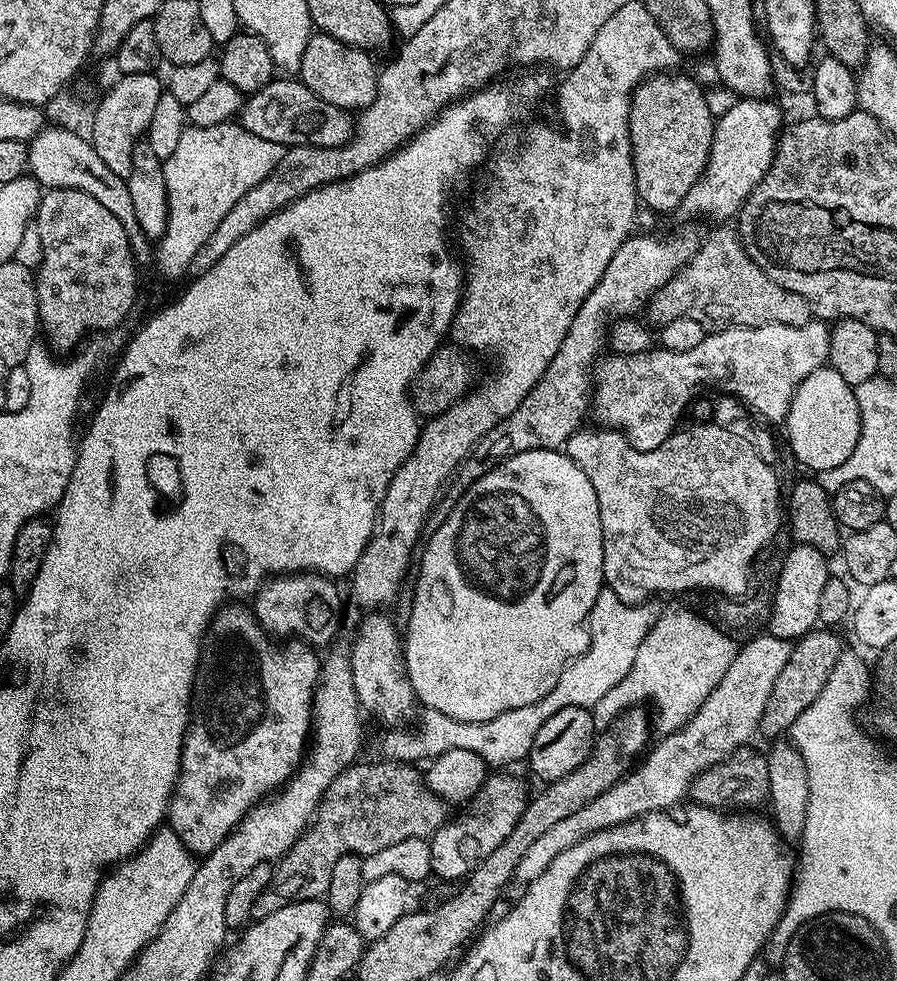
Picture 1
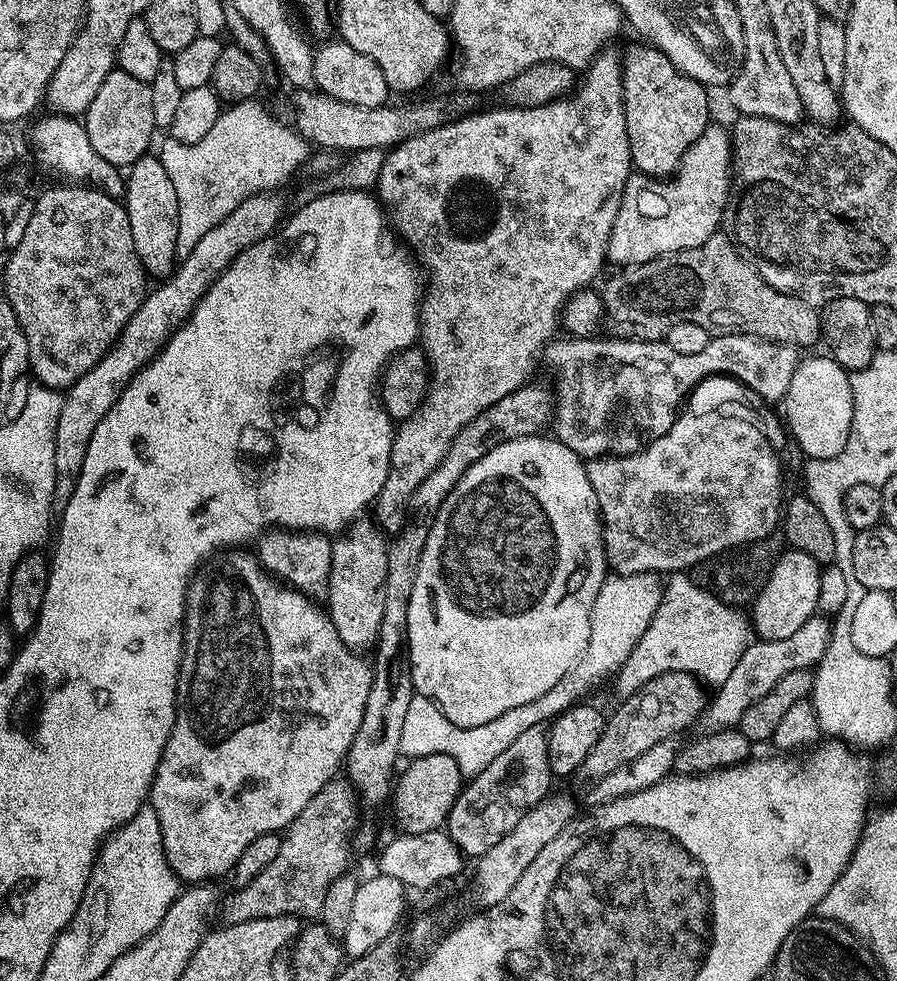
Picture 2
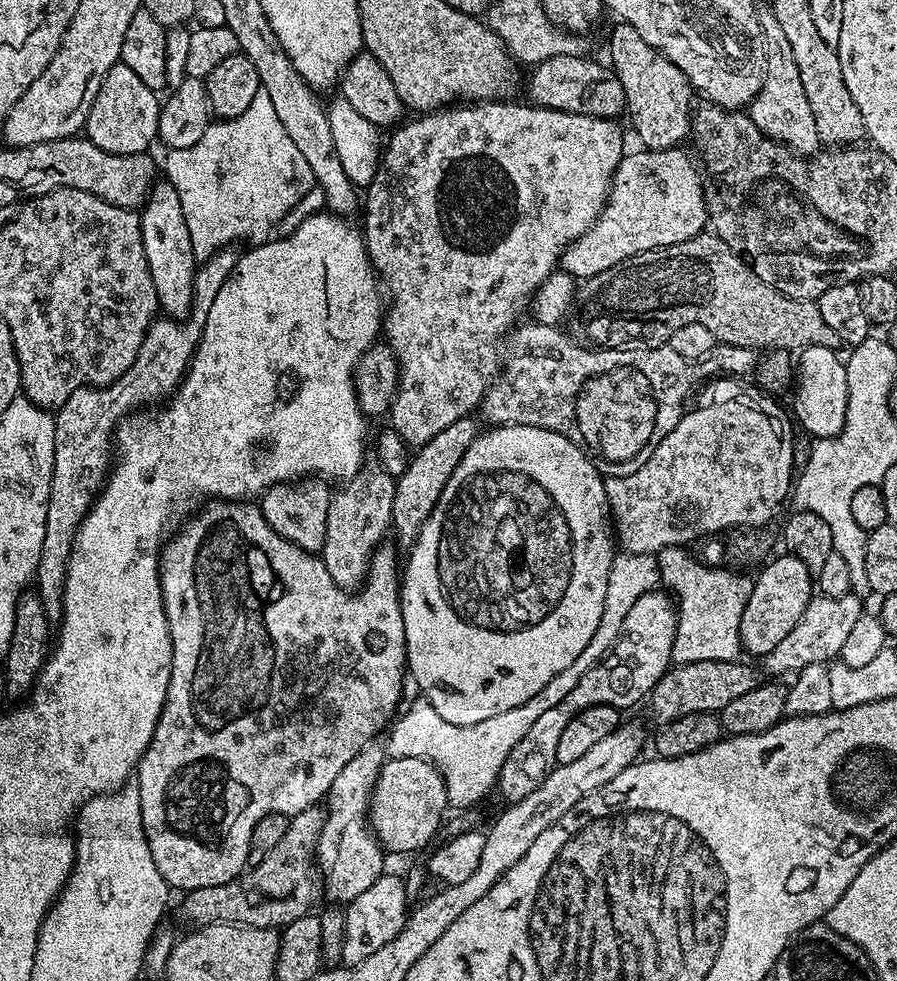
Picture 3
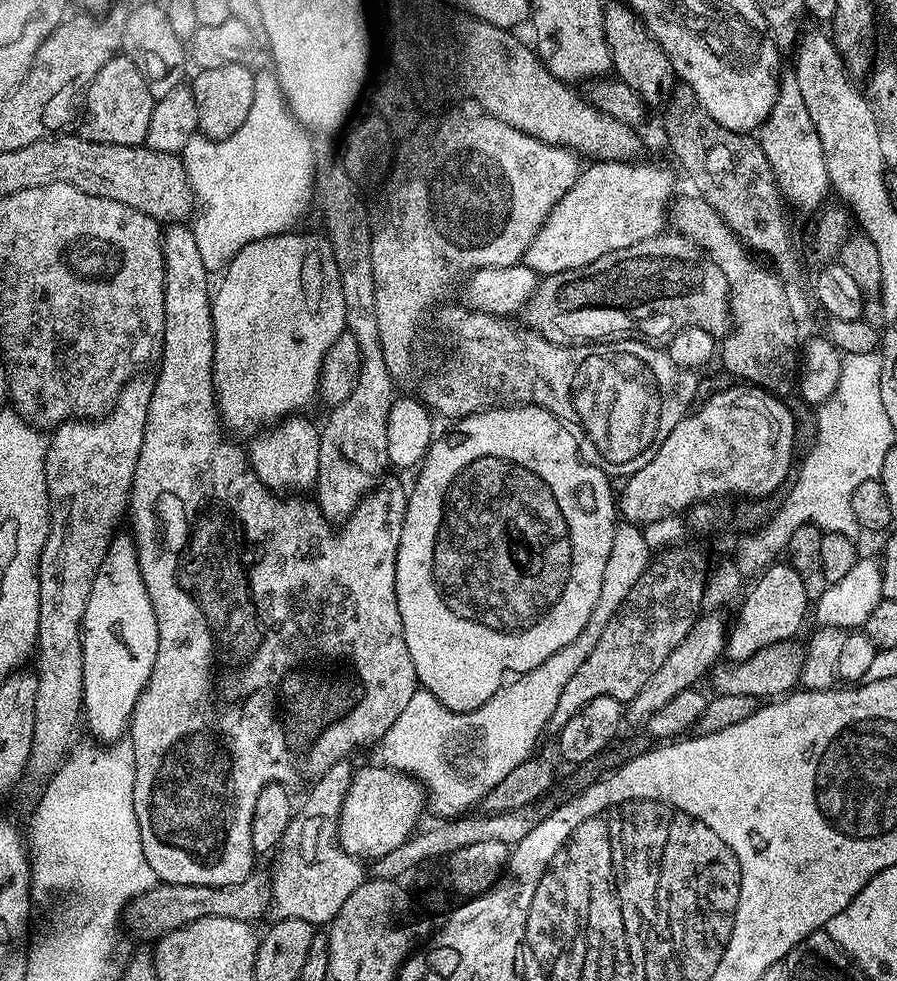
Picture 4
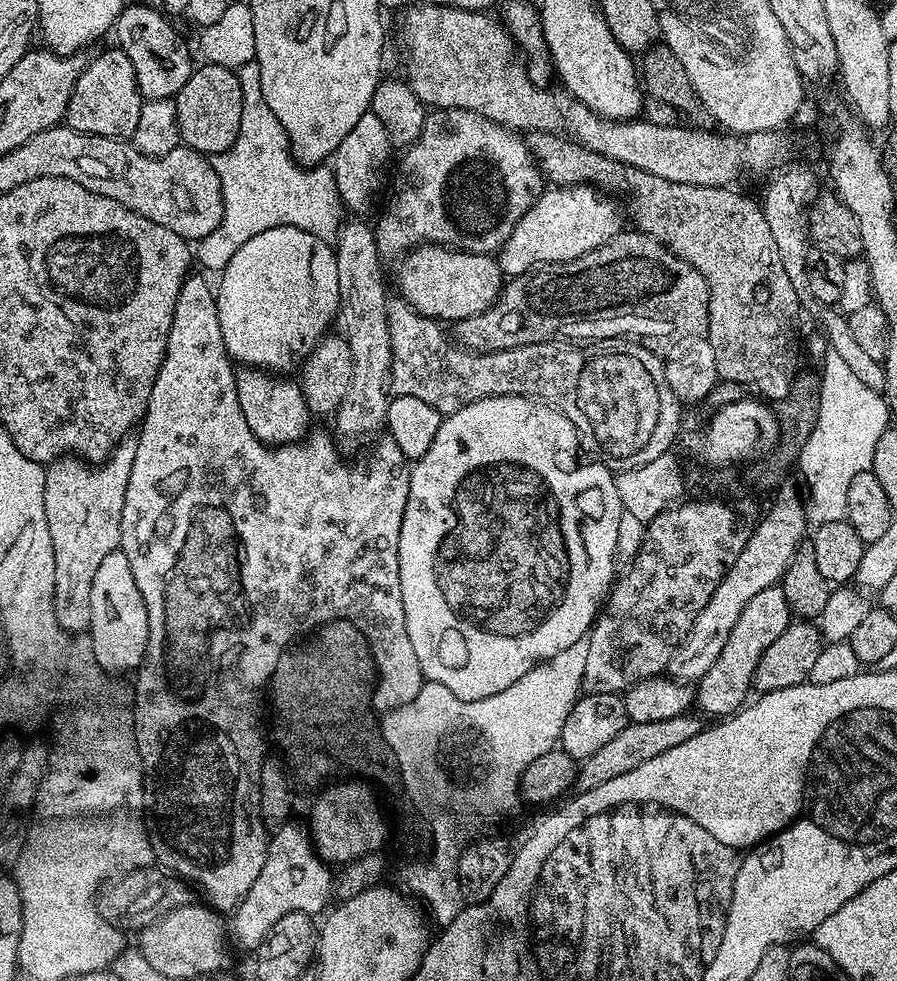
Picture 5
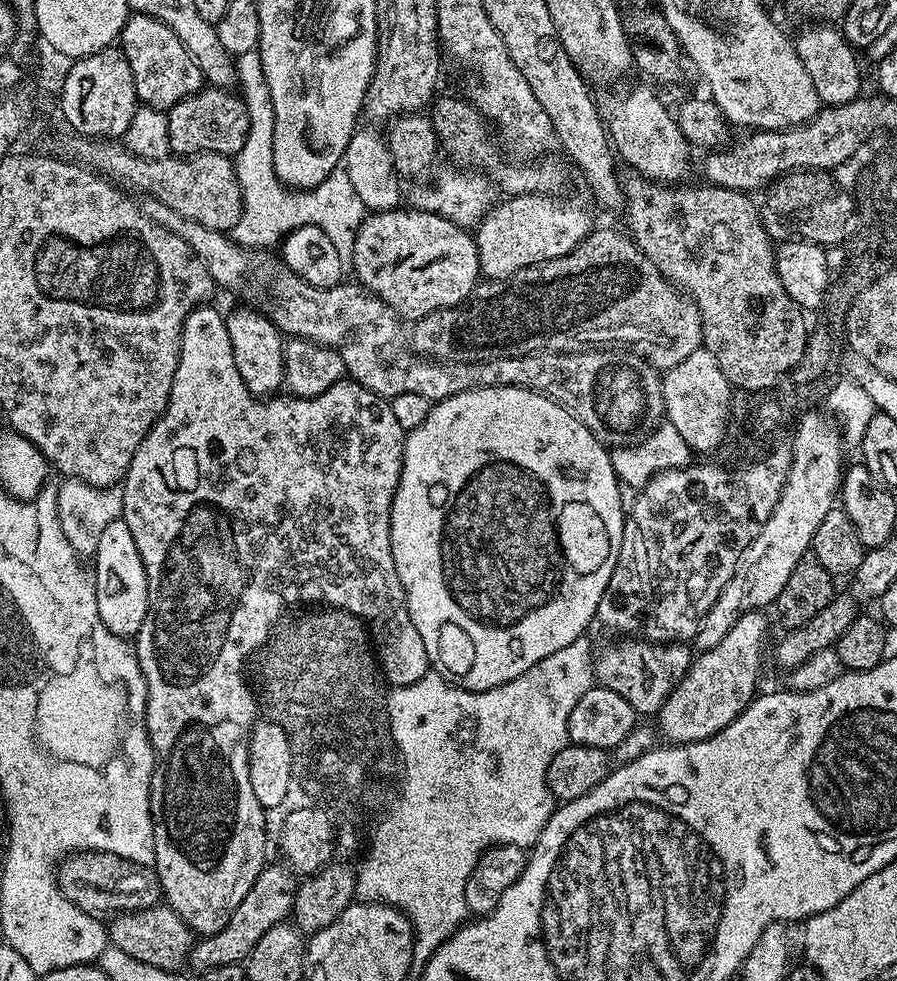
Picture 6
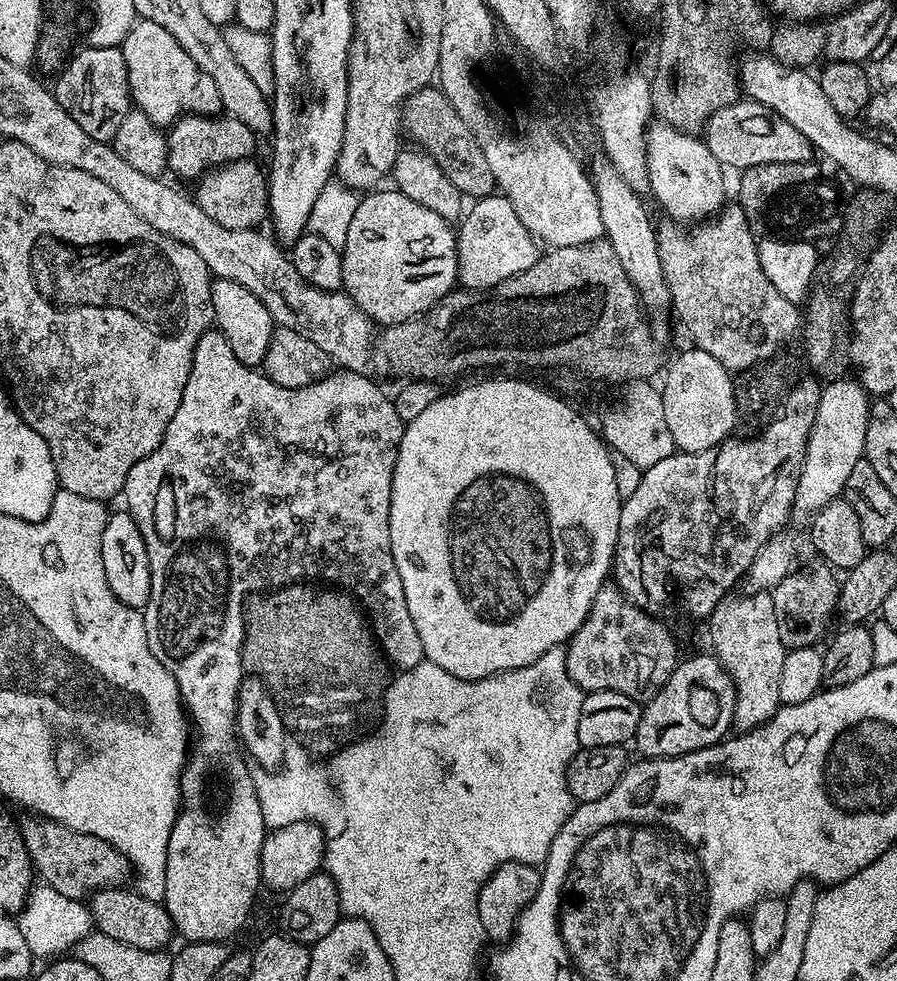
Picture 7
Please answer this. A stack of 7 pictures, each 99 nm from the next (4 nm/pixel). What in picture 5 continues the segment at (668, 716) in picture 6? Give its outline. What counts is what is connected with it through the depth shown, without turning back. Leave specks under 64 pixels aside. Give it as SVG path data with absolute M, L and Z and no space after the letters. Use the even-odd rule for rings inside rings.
M783 587L767 588L754 594L754 598L746 602L746 610L742 610L738 622L734 622L734 630L730 630L730 638L726 638L722 654L718 654L714 666L710 666L710 670L706 670L706 674L695 685L695 707L708 718L727 718L740 711L749 699L748 691L753 691L752 679L754 670L758 670L758 658L766 654L766 646L776 641L793 620L792 608L786 602Z

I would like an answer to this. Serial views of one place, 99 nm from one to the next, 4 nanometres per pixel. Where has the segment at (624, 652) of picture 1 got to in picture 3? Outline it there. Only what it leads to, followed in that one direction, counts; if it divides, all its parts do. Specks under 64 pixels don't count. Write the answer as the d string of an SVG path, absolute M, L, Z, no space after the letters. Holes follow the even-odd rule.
M625 551L613 555L610 574L606 582L606 602L602 606L602 619L598 621L598 630L594 630L589 644L584 647L582 654L578 654L578 658L574 658L574 662L570 662L570 666L566 666L566 670L562 670L557 676L550 678L550 682L546 682L546 686L542 686L542 690L538 690L538 694L534 694L534 698L527 700L521 708L506 710L502 714L494 714L494 718L486 718L486 722L474 722L474 726L454 726L450 722L446 722L446 718L442 718L442 714L438 714L438 710L434 710L434 706L428 699L419 698L420 700L414 701L408 709L404 708L395 723L391 725L390 731L392 730L392 733L389 734L388 740L386 739L387 755L392 758L405 756L406 758L429 760L439 770L446 782L448 803L453 809L465 810L479 805L479 800L491 788L493 791L497 785L502 762L506 762L506 754L510 754L510 750L514 750L514 746L518 746L518 742L522 742L526 730L530 730L530 726L534 726L535 720L545 710L550 710L550 706L562 702L562 698L566 698L566 694L570 694L570 690L574 686L578 686L578 678L582 678L582 674L586 674L586 670L590 670L590 666L594 666L608 653L609 648L620 636L622 622L626 622L626 614L630 614L630 606L634 606L634 602L638 602L638 598L642 598L642 594L653 591L660 583L660 562L655 555L646 552Z

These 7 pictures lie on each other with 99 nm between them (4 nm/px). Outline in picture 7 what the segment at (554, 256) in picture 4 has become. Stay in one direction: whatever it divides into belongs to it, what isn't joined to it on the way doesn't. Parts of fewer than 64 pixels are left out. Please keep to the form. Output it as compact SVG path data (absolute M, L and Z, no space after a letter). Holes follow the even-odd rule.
M493 194L481 196L476 204L465 211L458 224L457 244L457 281L464 290L483 290L498 286L498 282L506 282L506 278L514 278L522 274L522 270L530 270L534 262L539 260L542 252L538 243L522 224L506 196Z

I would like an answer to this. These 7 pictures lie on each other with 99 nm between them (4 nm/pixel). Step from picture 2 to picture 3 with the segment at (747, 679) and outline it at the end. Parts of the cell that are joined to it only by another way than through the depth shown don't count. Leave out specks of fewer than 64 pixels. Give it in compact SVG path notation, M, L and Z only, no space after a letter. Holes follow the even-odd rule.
M847 594L838 598L813 595L812 601L806 606L806 614L798 618L794 630L790 630L790 634L786 634L786 638L782 638L782 642L778 642L774 650L770 650L762 657L765 670L773 672L776 675L773 677L780 678L783 672L795 674L811 664L835 661L846 642L846 637L850 635L854 622L858 622L862 615L860 600L856 596L859 595Z

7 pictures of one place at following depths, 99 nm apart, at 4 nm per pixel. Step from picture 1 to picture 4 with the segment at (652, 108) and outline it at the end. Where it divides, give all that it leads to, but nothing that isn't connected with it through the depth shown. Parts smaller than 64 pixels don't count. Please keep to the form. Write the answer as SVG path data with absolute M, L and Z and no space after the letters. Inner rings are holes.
M623 2L605 3L604 29L606 42L610 46L615 75L626 86L633 88L648 106L653 106L660 99L661 103L674 87L674 73L668 56L652 36L651 30L644 25L635 10L625 6Z

